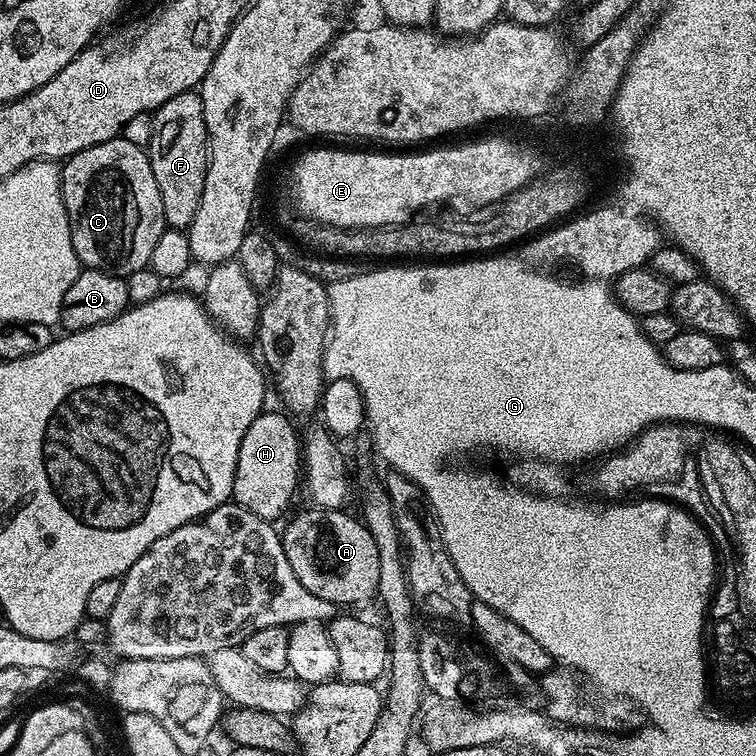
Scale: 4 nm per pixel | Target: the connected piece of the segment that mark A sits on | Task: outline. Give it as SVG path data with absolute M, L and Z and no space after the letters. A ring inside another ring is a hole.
M317 509L298 515L284 530L281 538L286 552L286 558L292 566L292 571L300 584L309 590L310 594L339 606L358 604L377 595L380 576L380 558L378 547L369 530L361 519L346 514L343 509Z

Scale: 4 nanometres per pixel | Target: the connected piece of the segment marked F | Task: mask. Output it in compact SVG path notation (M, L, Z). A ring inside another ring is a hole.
M199 91L183 92L170 98L170 102L156 109L154 119L156 124L154 120L146 151L162 194L164 223L169 228L186 230L194 222L194 214L198 214L208 169L208 131Z

